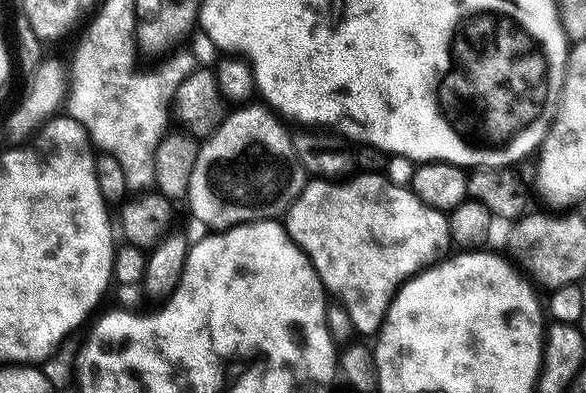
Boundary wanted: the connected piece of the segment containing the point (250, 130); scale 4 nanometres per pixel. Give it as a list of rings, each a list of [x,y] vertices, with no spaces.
[[[246,103],[226,112],[220,127],[200,142],[195,168],[191,171],[187,202],[194,219],[206,225],[206,230],[234,229],[249,221],[277,219],[289,212],[293,201],[303,191],[307,174],[295,155],[293,137],[285,128],[286,122],[272,109],[261,103]]]

